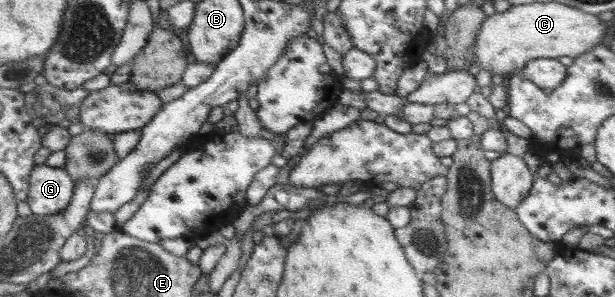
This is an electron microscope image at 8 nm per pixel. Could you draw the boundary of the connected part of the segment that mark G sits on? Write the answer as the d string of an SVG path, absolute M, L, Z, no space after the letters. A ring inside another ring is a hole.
M45 163L34 165L26 201L33 214L49 217L60 214L69 206L73 190L74 180L64 167L51 167Z

